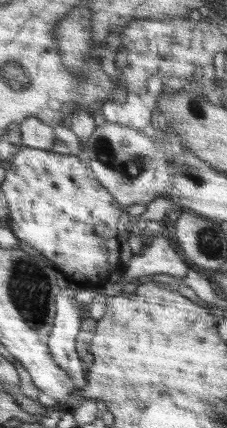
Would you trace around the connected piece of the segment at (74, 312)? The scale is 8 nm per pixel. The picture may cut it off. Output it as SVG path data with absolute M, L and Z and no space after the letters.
M69 287L65 291L59 291L56 297L56 316L48 335L47 348L55 364L70 375L76 387L82 390L87 383L87 370L76 351L76 335L83 317L87 315L87 309L81 309L73 299L74 294Z

